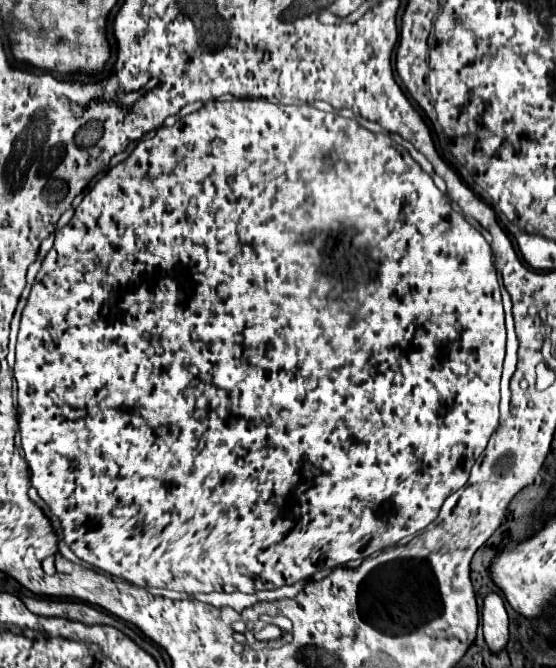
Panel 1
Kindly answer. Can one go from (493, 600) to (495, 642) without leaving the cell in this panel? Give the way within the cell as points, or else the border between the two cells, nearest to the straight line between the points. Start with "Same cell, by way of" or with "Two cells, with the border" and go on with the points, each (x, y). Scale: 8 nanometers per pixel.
Same cell, by way of (498, 623)

